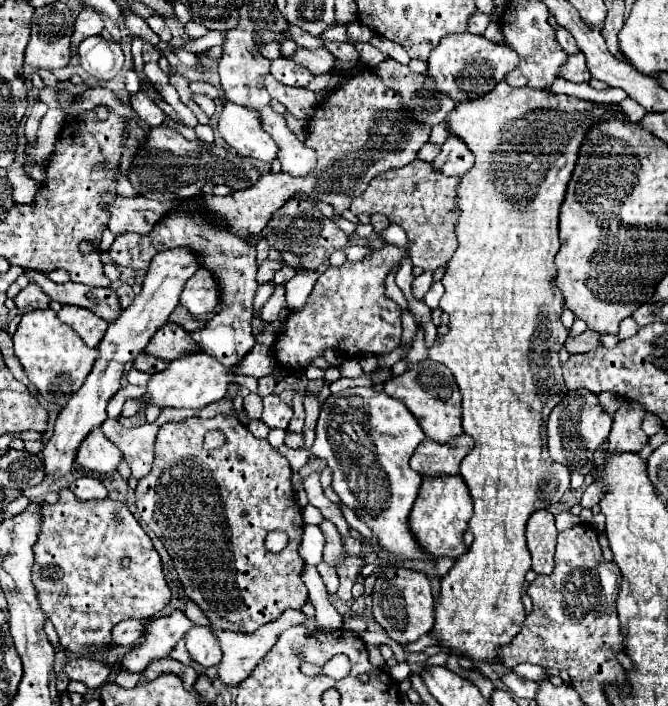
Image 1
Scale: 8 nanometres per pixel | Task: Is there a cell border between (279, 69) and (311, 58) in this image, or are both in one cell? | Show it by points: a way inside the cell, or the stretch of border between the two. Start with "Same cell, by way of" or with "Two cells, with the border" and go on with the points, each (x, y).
Two cells, with the border (291, 57), (296, 63), (299, 63), (302, 67), (306, 67), (306, 69), (310, 73), (312, 73), (313, 76)

